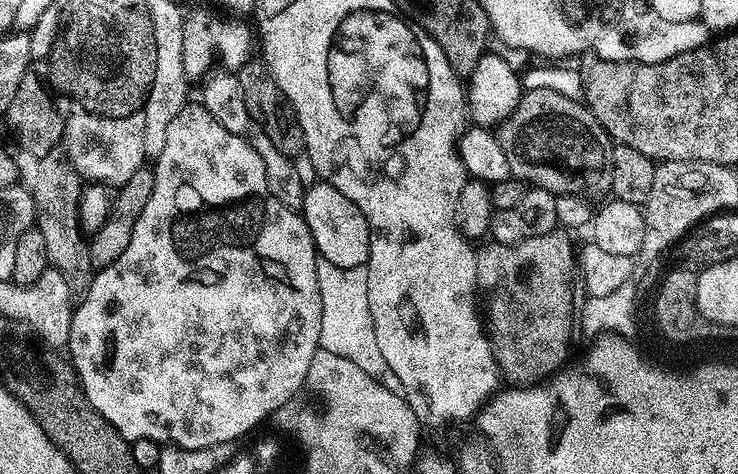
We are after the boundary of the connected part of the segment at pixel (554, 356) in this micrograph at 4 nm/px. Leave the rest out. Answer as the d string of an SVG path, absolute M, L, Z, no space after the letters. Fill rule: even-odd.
M557 230L538 234L538 238L526 238L520 244L488 242L476 253L476 282L482 293L488 341L492 344L496 365L500 367L500 375L505 381L520 386L536 386L565 367L572 324L574 328L571 304L574 248L572 252L572 240L567 235L571 236L567 231Z

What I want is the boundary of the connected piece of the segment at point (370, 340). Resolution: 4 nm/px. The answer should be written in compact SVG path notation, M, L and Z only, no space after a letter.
M317 259L316 273L318 290L322 294L320 348L346 358L346 362L354 362L358 370L364 370L364 364L372 364L366 374L376 372L376 376L384 376L386 358L380 360L382 350L378 350L378 337L374 334L374 322L370 318L370 302L366 294L367 267L340 269L332 262Z

